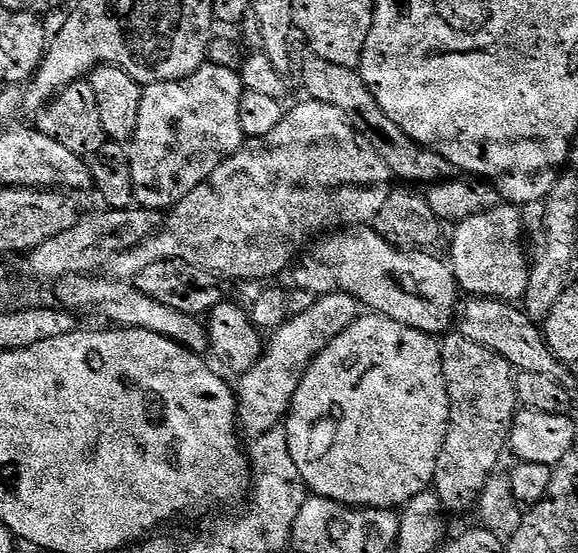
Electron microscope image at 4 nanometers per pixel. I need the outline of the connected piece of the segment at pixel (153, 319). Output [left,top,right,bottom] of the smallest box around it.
[59,273,210,353]

